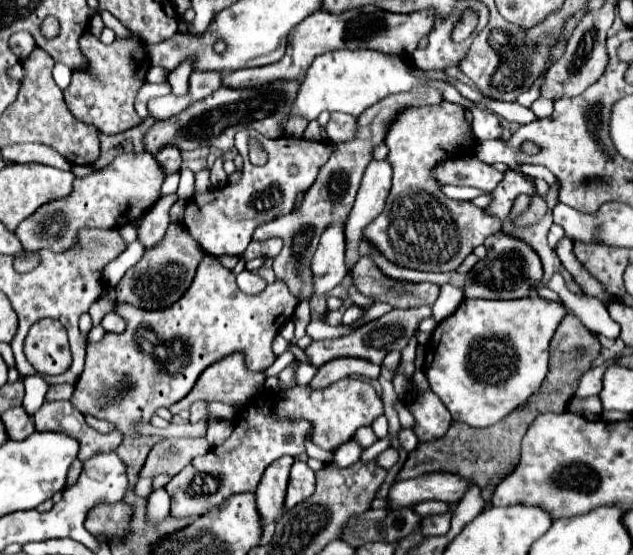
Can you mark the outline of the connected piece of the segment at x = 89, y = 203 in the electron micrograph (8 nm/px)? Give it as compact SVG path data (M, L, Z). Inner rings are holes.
M124 153L94 175L74 179L74 193L70 197L52 201L50 205L38 209L38 213L18 225L16 235L26 251L54 249L62 253L62 249L70 249L76 239L76 231L82 227L112 229L124 227L138 219L158 199L164 179L166 173L152 153Z

